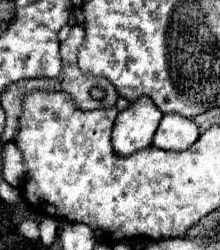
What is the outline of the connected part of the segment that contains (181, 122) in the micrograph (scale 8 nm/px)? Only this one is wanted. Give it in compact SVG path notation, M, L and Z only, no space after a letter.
M168 113L162 117L158 131L154 135L152 145L156 149L168 149L168 151L186 151L196 139L200 137L198 125L182 115Z

